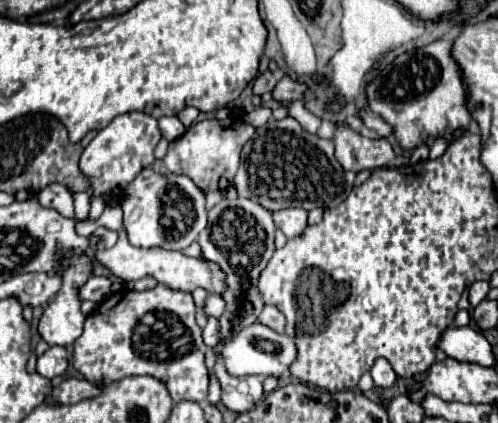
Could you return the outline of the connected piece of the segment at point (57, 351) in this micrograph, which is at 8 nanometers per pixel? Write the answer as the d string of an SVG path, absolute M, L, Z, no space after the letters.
M51 346L43 356L37 358L37 372L45 378L63 376L67 372L67 366L69 366L69 358L63 346Z

